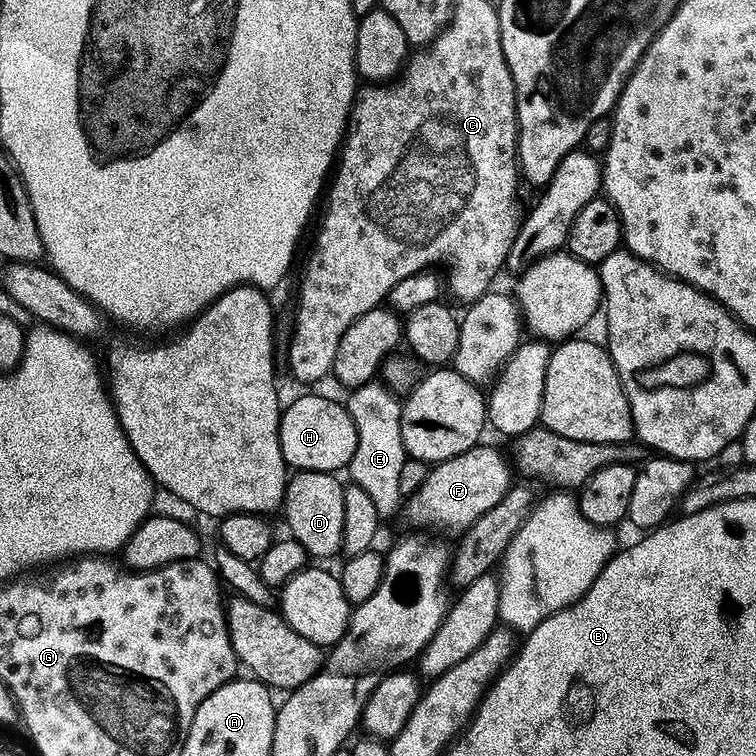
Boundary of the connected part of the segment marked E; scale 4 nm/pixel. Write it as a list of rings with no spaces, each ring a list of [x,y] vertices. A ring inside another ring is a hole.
[[[372,381],[368,384],[364,384],[361,387],[353,389],[345,399],[344,405],[350,414],[352,420],[355,422],[356,433],[359,436],[359,440],[355,446],[354,458],[351,459],[350,464],[347,467],[347,473],[350,474],[349,479],[356,485],[362,486],[362,490],[366,491],[366,494],[370,496],[374,501],[375,509],[377,510],[381,521],[388,521],[388,518],[392,517],[396,512],[399,513],[402,497],[400,494],[401,488],[401,474],[402,466],[408,459],[407,452],[402,446],[401,436],[401,401],[387,385],[377,381]]]

